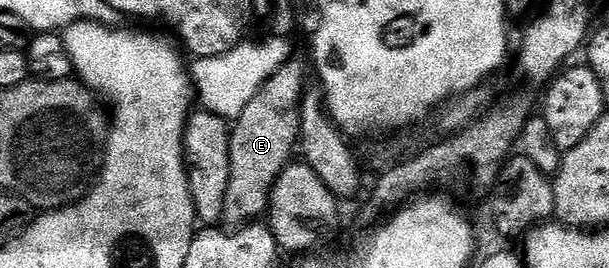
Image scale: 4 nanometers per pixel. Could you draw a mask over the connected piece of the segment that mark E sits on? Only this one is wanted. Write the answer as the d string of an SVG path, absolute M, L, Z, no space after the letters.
M289 61L273 77L266 80L264 86L255 95L247 107L232 122L229 135L229 178L227 179L227 195L223 203L223 221L229 227L244 227L256 222L257 217L269 208L269 196L277 177L290 164L293 149L298 148L299 134L301 131L301 110L299 108L305 89L305 69L297 62Z

